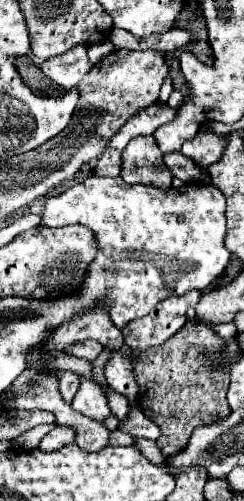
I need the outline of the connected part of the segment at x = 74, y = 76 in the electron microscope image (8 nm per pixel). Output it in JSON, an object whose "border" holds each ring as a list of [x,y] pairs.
{"border":[[[76,46],[76,48],[68,50],[66,54],[50,58],[40,64],[40,70],[52,82],[60,84],[66,90],[72,90],[84,78],[84,74],[88,74],[90,68],[92,68],[92,64],[88,62],[86,46]]]}

